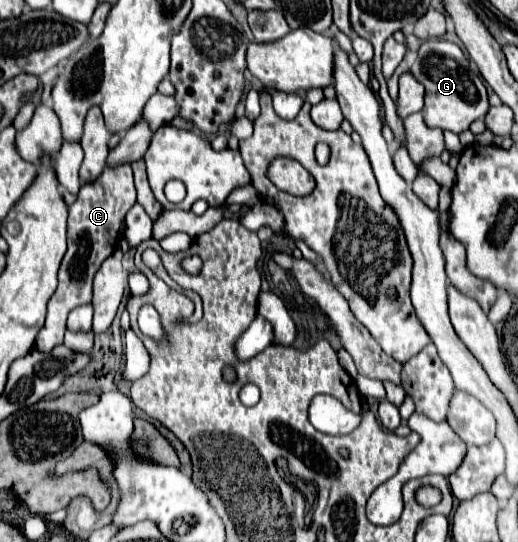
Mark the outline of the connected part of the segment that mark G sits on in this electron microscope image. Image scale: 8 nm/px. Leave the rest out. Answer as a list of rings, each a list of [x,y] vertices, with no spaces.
[[[427,40],[421,44],[417,60],[411,66],[411,74],[425,86],[425,106],[423,118],[431,128],[451,130],[455,134],[467,130],[471,122],[483,118],[489,110],[487,90],[479,72],[473,70],[471,60],[463,50],[447,40]]]

